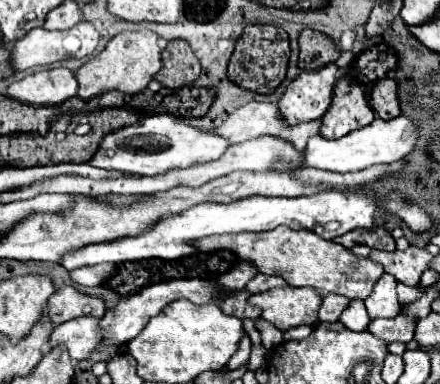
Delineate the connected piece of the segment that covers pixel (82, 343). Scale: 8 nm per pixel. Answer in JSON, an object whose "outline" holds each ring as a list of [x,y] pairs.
{"outline":[[[77,317],[57,325],[51,333],[51,345],[65,343],[69,355],[77,361],[87,359],[89,353],[103,341],[103,329],[99,327],[101,319],[97,317]]]}

